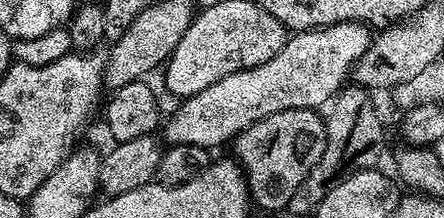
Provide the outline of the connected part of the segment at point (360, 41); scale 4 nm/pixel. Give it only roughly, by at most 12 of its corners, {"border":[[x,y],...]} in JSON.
{"border":[[298,30],[266,64],[219,75],[163,123],[215,148],[283,110],[327,107],[374,34]]}

